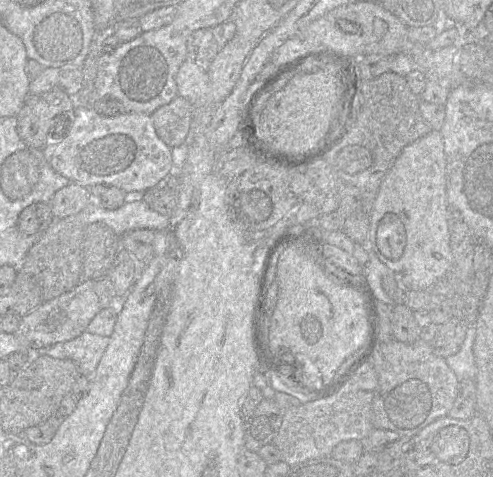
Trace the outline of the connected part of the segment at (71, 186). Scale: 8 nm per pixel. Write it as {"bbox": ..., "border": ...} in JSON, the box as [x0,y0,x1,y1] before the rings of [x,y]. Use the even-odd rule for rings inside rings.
{"bbox":[49,182,92,218],"border":[[[70,182],[59,189],[49,202],[54,218],[67,218],[83,210],[92,201],[89,188]]]}

